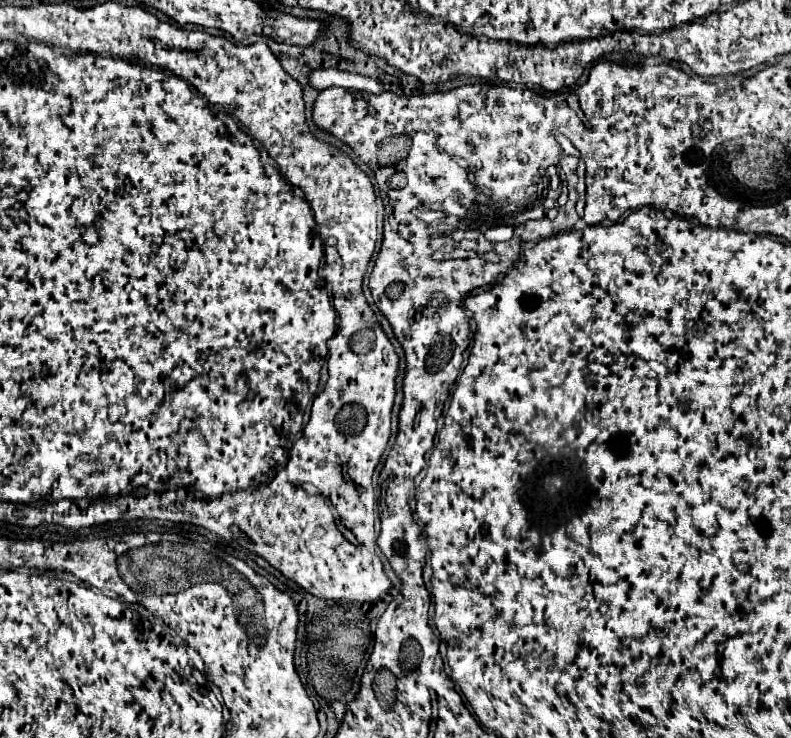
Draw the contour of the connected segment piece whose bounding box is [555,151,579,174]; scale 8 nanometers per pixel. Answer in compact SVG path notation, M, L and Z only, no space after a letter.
M563 151L563 157L559 163L555 163L555 166L561 168L564 174L573 174L576 170L579 159L570 155L566 155Z

